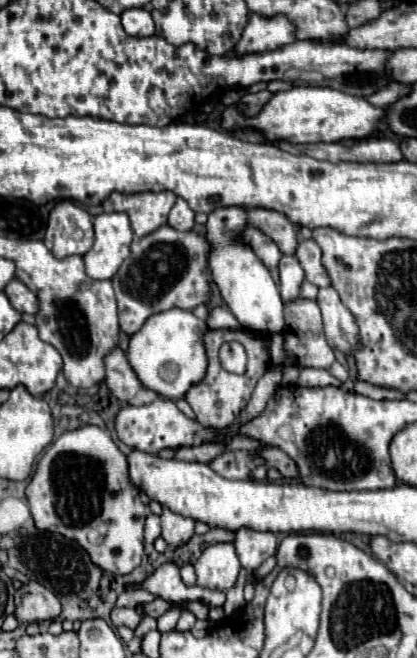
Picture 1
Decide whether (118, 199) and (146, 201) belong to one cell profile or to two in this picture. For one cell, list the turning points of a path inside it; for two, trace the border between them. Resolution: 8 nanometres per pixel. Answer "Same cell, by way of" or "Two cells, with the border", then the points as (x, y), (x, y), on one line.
Same cell, by way of (119, 205)

